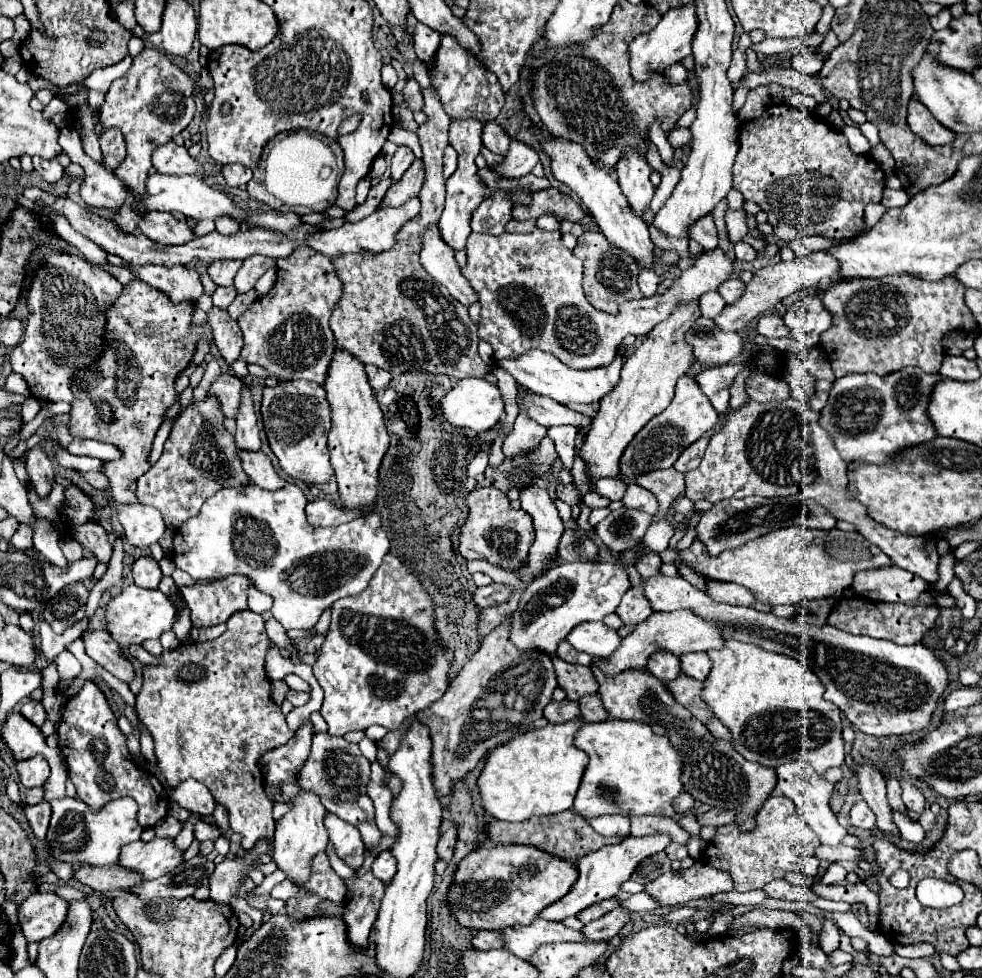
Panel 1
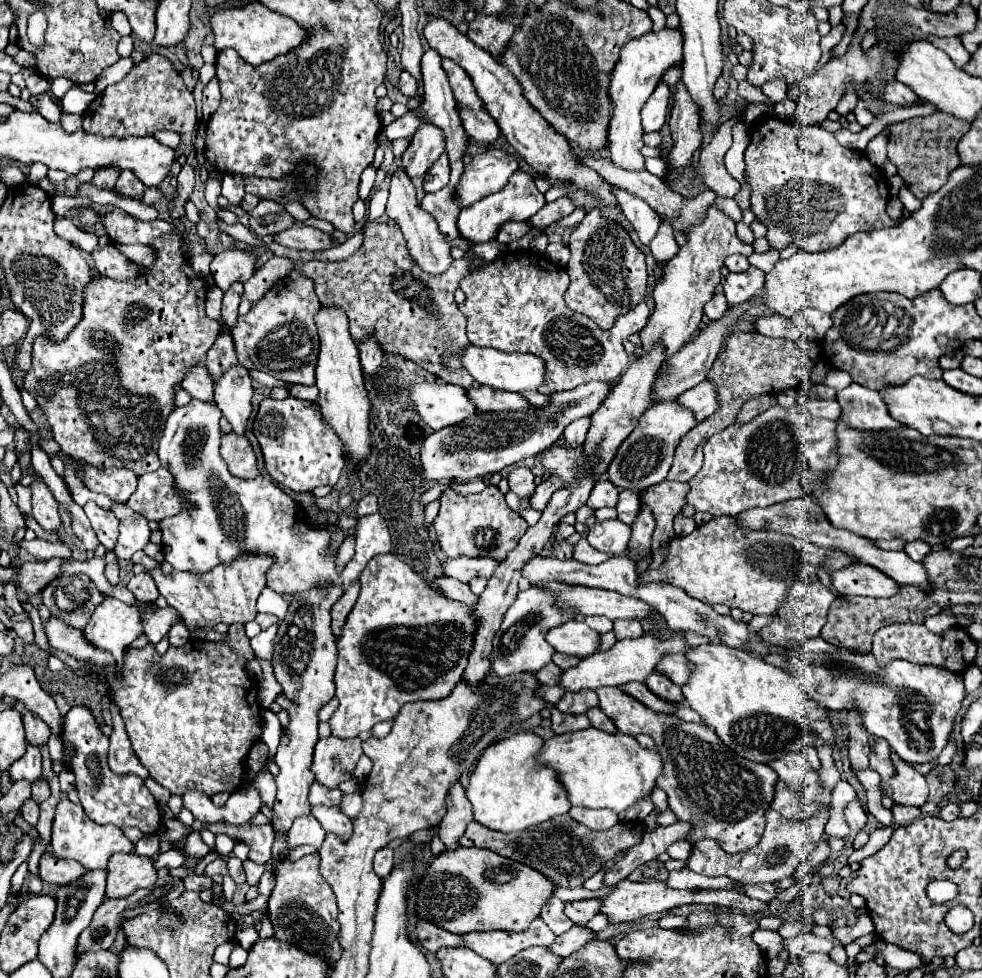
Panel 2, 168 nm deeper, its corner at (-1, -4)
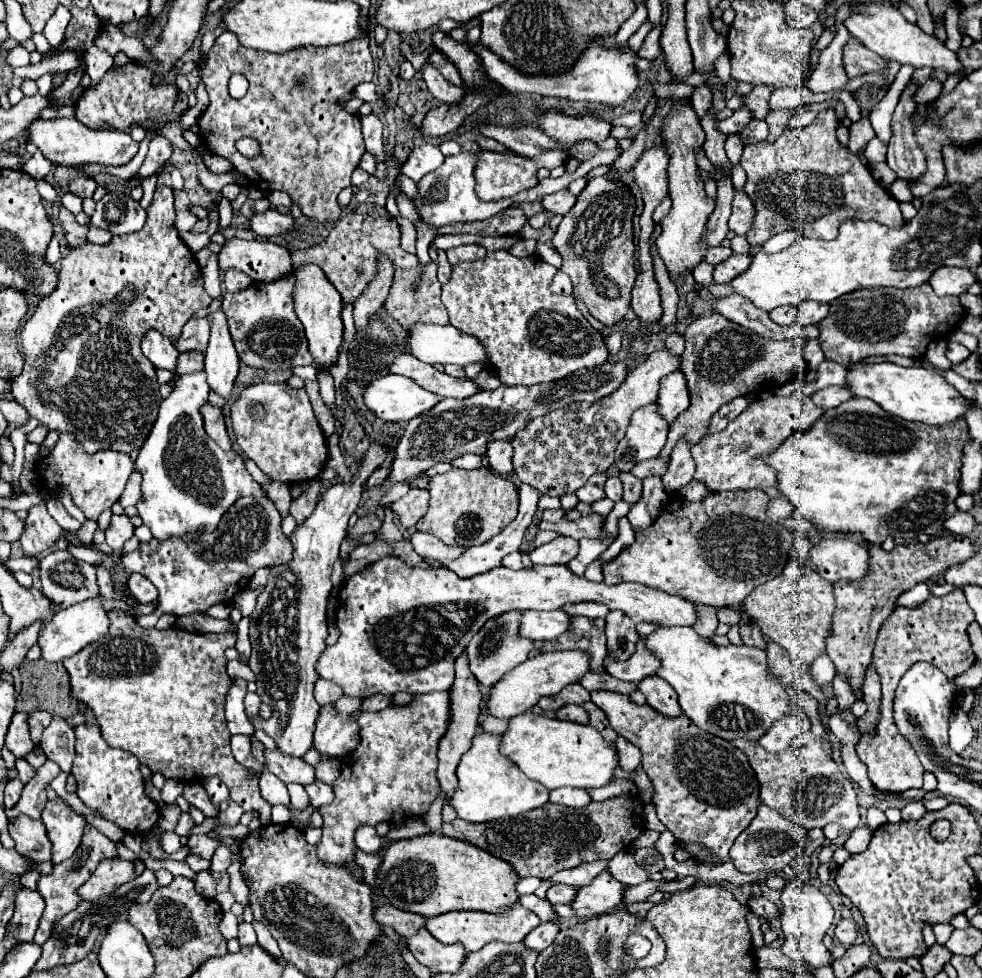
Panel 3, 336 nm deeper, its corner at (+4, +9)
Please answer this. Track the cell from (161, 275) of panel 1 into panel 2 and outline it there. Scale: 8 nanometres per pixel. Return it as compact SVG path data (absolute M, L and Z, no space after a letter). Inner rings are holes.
M109 243L107 247L95 247L93 251L93 261L95 261L95 269L111 279L117 281L131 281L137 279L139 275L143 275L143 267L135 261L129 261L113 243Z

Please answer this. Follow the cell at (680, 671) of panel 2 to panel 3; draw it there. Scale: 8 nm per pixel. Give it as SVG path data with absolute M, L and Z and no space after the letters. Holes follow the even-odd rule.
M644 638L638 640L636 652L632 654L630 660L626 660L626 662L608 660L606 662L608 674L612 674L618 680L634 682L634 684L638 684L646 676L652 676L656 672L656 666L660 666L660 662L656 662L656 658L652 658L652 654L648 654L648 650L644 650Z

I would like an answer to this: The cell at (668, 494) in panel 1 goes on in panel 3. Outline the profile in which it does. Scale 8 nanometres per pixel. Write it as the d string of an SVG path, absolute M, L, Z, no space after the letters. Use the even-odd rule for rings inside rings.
M676 444L672 450L670 466L668 466L666 474L662 476L662 482L664 482L666 490L680 490L694 478L694 472L696 472L696 464L691 456L690 446Z

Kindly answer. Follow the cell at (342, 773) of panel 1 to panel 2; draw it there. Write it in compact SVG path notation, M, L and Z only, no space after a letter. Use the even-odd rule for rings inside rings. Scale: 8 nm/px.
M325 737L315 745L311 771L321 785L337 789L343 781L353 779L353 769L361 755L361 739Z

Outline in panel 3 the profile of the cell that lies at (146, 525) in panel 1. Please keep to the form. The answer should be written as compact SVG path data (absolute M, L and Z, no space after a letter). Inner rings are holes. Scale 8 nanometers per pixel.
M114 514L110 520L110 526L106 528L104 534L106 534L106 544L112 548L114 556L120 556L124 542L128 538L132 538L132 534L134 534L134 526L132 526L128 516L116 516Z

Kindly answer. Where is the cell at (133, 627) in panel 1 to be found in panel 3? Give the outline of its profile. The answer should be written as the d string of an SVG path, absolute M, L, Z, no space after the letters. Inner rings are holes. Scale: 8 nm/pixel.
M88 598L80 604L70 606L68 610L60 610L58 614L52 616L48 624L42 626L40 636L38 636L38 646L42 650L42 660L44 662L60 662L64 658L74 656L80 652L88 642L100 640L102 636L108 634L108 616L106 610L100 606L98 598Z

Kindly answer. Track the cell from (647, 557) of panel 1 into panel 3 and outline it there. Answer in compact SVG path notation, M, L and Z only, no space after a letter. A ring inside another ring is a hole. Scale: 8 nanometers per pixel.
M620 472L620 480L624 484L624 500L628 504L636 504L640 500L640 494L642 494L642 480L638 480L630 472Z

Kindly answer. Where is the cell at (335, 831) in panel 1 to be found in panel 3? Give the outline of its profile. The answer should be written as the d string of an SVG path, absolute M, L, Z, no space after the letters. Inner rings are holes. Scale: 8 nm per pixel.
M316 780L316 782L312 782L312 784L306 784L304 790L308 792L308 796L310 796L310 804L312 804L314 808L320 808L320 806L332 802L332 798L334 798L332 788L330 788L328 784L320 782L320 780Z

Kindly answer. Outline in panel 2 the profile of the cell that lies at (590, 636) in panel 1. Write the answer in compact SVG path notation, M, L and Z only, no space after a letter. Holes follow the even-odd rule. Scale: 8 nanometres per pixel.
M571 621L563 623L561 627L553 627L553 631L547 635L547 641L555 651L579 659L595 655L601 645L599 633L587 627L583 621Z

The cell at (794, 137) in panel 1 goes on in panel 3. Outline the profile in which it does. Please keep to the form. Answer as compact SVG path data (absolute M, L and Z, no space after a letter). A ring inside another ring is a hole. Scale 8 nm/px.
M832 108L820 112L816 120L806 128L788 128L782 132L782 136L774 144L758 142L744 148L740 164L748 174L744 192L750 196L756 208L756 216L752 220L752 228L746 232L746 238L752 246L762 246L768 238L774 234L794 228L802 230L808 238L822 238L832 240L838 236L838 226L848 218L858 220L874 220L878 224L884 224L888 228L902 228L904 218L900 214L898 202L870 176L868 166L860 162L856 154L852 154L848 148L844 148L836 138L840 118Z

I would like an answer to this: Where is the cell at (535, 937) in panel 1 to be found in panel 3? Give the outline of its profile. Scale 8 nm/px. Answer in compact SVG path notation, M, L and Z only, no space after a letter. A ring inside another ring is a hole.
M512 904L510 910L506 912L498 912L498 914L490 914L490 912L474 912L474 910L452 910L446 914L438 914L432 918L426 918L426 930L442 944L462 944L466 950L480 950L480 946L492 942L492 940L500 940L500 942L522 942L524 934L528 934L528 930L534 930L536 924L540 924L540 918L522 908L520 904Z

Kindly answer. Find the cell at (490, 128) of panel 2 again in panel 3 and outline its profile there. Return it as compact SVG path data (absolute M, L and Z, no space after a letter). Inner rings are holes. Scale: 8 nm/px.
M426 62L426 64L422 66L422 78L424 78L426 86L428 86L428 92L430 92L438 102L444 102L444 104L448 104L448 102L458 102L458 100L460 100L460 94L464 92L464 88L452 86L450 82L446 82L444 76L442 76L430 62Z

